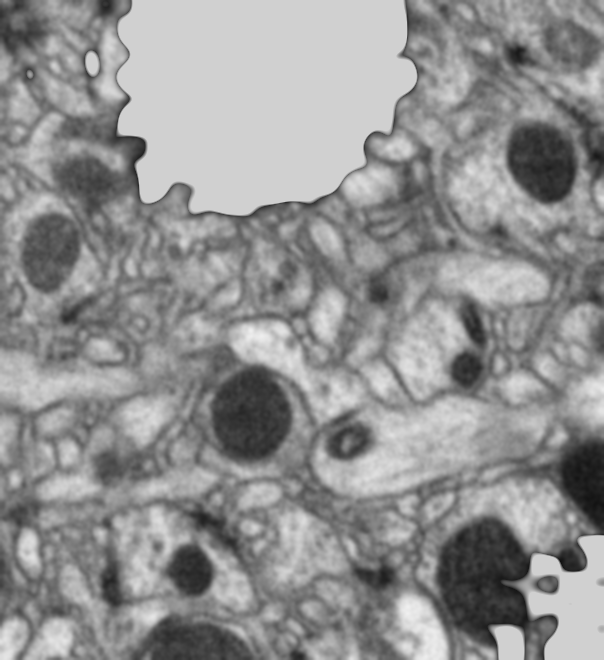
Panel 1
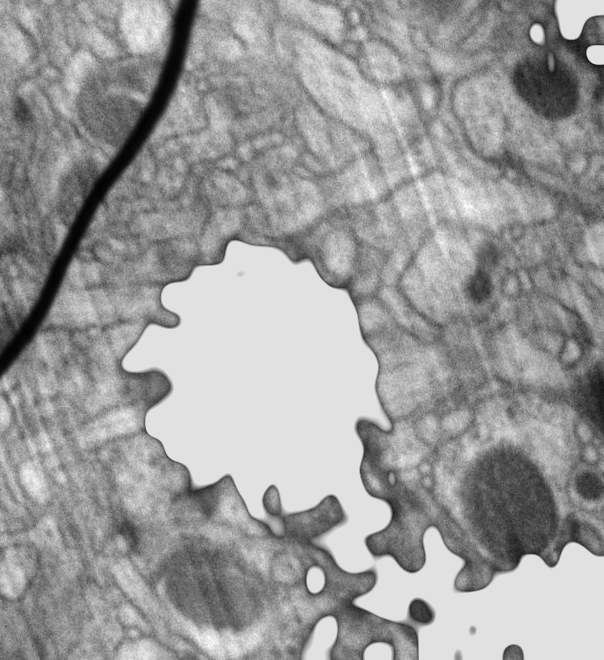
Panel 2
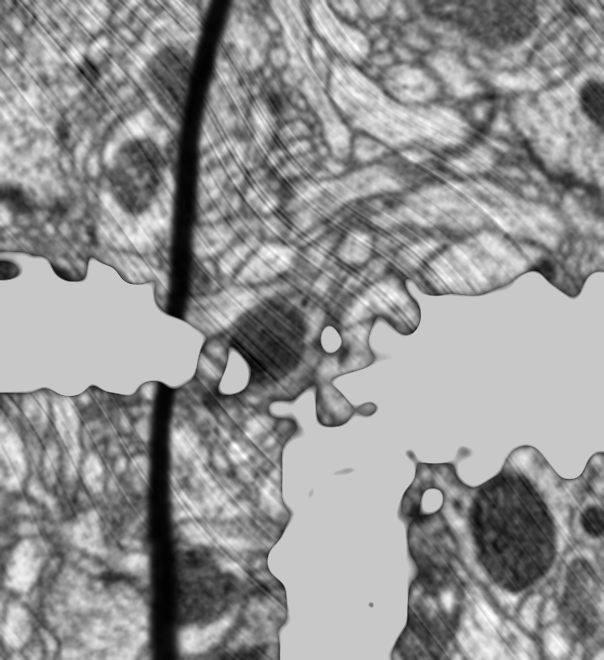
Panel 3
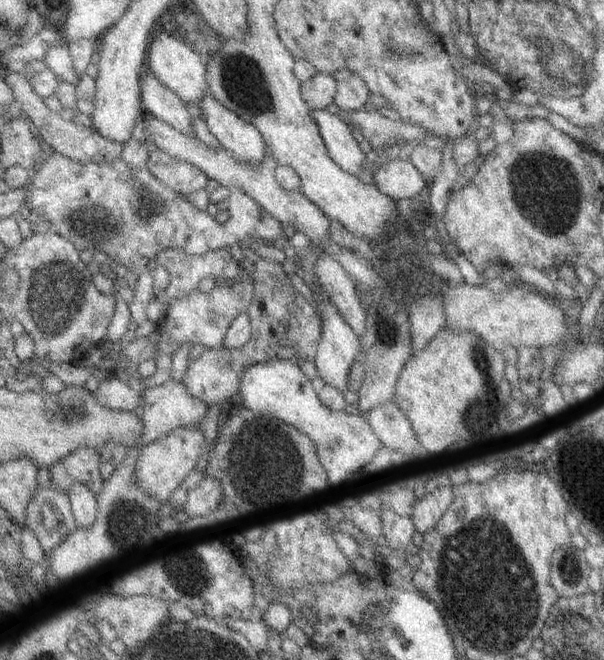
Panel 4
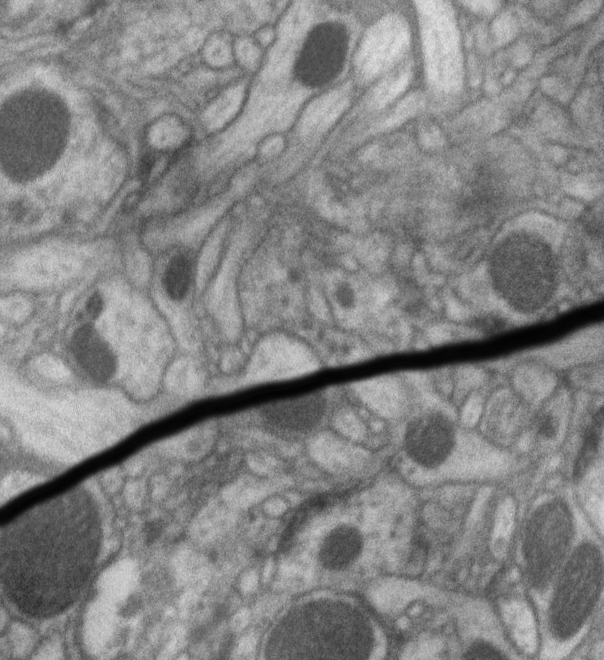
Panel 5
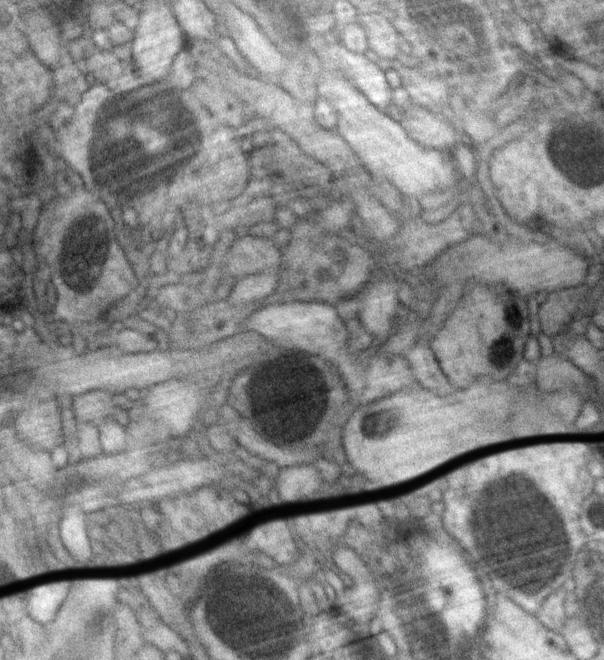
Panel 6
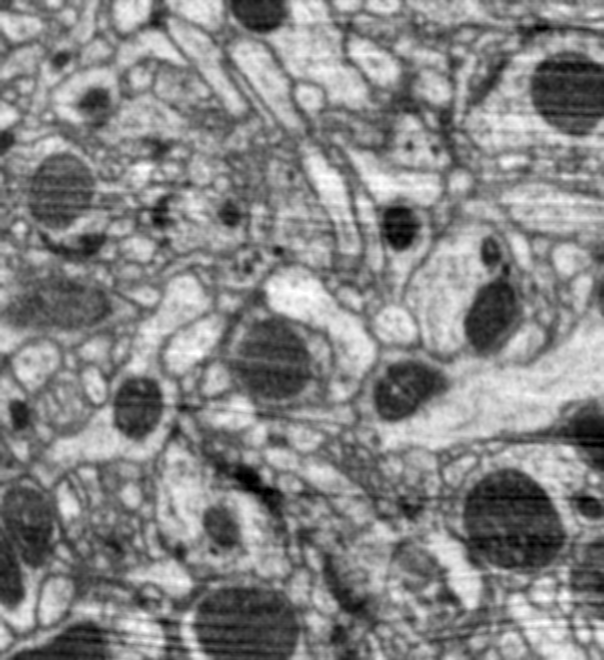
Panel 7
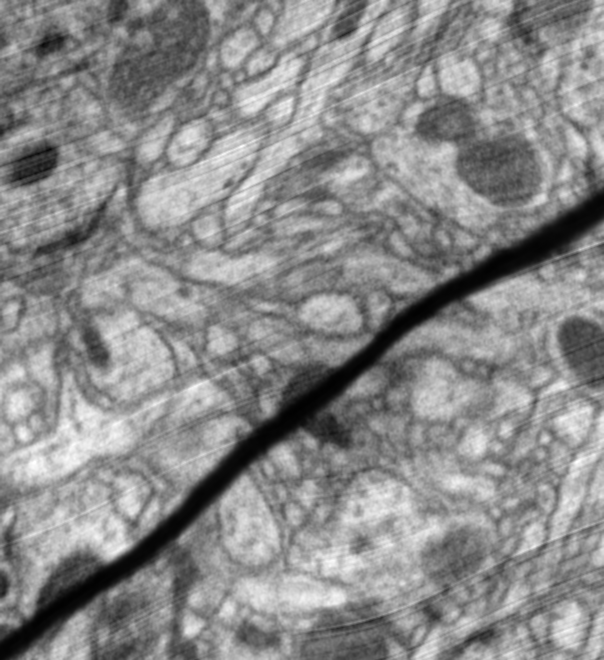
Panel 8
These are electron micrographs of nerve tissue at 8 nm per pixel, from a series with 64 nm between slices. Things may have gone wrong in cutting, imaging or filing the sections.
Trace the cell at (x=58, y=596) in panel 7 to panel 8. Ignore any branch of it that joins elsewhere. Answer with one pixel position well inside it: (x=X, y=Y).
(x=570, y=620)

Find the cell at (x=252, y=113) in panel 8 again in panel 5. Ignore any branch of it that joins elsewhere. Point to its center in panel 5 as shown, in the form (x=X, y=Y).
(x=218, y=113)

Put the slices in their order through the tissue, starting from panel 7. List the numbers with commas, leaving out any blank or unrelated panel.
7, 5, 4, 1, 6, 2, 3, 8

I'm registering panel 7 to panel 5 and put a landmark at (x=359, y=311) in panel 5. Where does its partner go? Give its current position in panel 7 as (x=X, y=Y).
(x=219, y=227)

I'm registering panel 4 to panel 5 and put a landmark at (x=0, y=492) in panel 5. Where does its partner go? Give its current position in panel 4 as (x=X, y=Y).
(x=553, y=492)

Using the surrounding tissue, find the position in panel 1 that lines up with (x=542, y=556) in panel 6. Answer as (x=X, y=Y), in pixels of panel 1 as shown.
(x=509, y=608)

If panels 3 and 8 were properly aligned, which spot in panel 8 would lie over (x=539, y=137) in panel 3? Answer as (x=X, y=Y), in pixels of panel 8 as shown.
(x=94, y=199)

